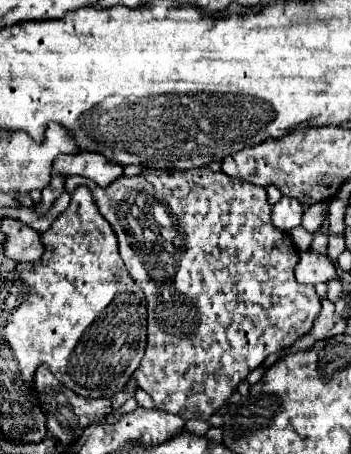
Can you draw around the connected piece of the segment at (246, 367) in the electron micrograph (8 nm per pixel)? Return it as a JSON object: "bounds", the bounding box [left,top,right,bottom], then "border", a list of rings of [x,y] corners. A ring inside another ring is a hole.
{"bounds":[67,167,321,421],"border":[[[209,167],[187,169],[187,171],[151,169],[151,171],[145,171],[135,177],[119,177],[107,187],[99,187],[91,181],[85,181],[83,177],[69,177],[67,179],[69,191],[77,185],[87,185],[91,189],[91,195],[93,195],[93,201],[95,201],[99,213],[109,221],[109,225],[113,227],[113,231],[119,239],[119,255],[121,255],[129,275],[143,289],[143,293],[147,297],[147,321],[149,321],[147,349],[145,349],[145,357],[141,361],[141,367],[135,371],[133,379],[137,381],[139,389],[147,391],[153,397],[153,403],[157,409],[181,415],[181,417],[185,417],[185,421],[187,419],[207,421],[235,393],[237,385],[241,381],[245,381],[245,377],[265,361],[267,355],[281,351],[285,347],[291,347],[293,341],[303,337],[313,327],[313,321],[315,321],[317,313],[321,311],[321,299],[315,293],[315,287],[307,287],[307,285],[301,285],[295,281],[293,267],[299,261],[299,251],[295,249],[289,235],[273,229],[271,205],[267,203],[265,189],[255,187],[255,185],[247,185],[243,181],[237,181],[235,177],[225,175],[225,173],[215,173]]]}

